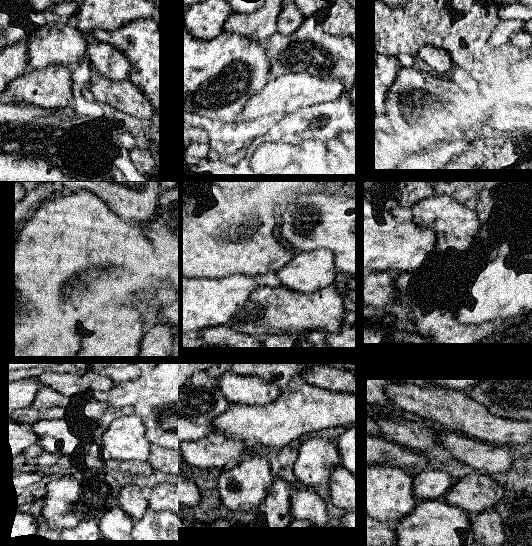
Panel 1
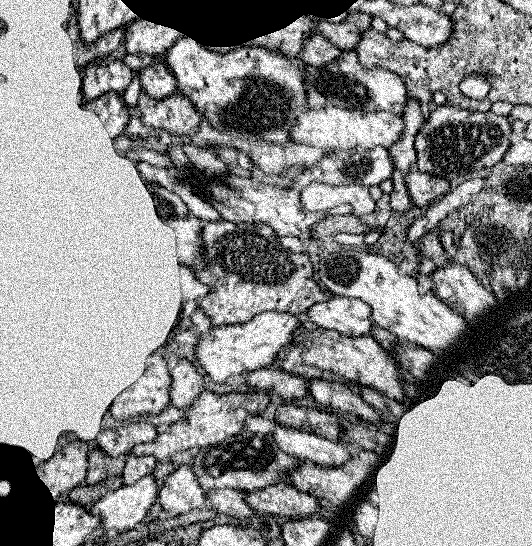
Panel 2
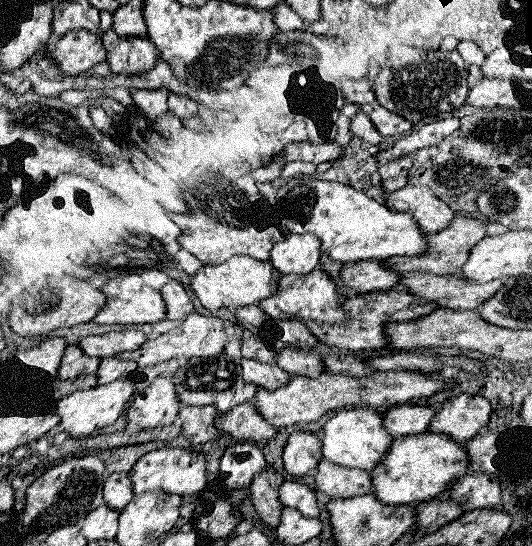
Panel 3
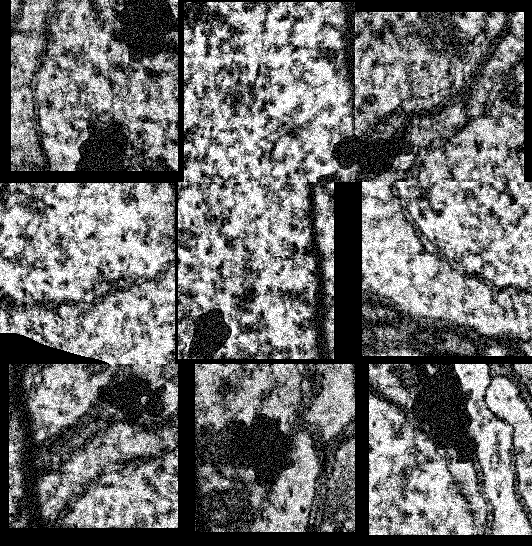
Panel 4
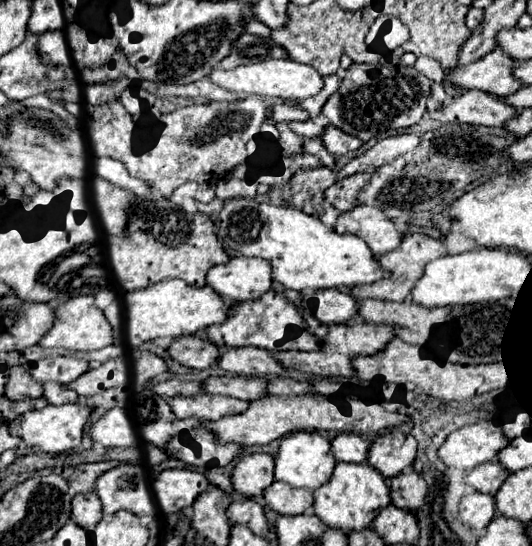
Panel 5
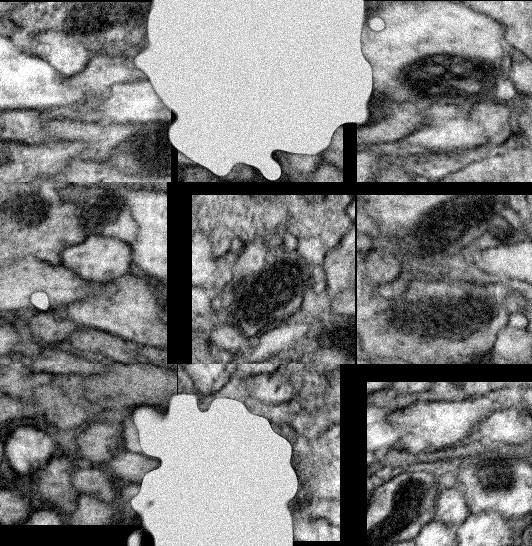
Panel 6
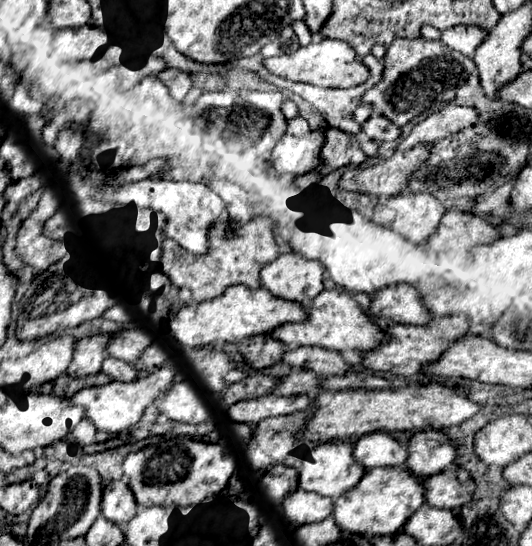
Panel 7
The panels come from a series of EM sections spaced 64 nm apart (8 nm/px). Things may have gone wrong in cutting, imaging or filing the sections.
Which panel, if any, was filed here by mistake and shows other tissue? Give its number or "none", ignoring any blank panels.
4

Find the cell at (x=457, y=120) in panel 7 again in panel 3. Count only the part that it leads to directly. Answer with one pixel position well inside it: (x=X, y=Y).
(x=430, y=135)

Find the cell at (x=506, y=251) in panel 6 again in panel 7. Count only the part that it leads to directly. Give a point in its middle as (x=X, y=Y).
(x=327, y=63)

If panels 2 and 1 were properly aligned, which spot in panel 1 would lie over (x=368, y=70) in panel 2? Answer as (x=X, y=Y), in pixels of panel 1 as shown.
(x=331, y=37)

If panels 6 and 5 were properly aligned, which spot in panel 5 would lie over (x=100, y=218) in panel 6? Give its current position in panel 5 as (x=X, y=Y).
(x=242, y=237)

